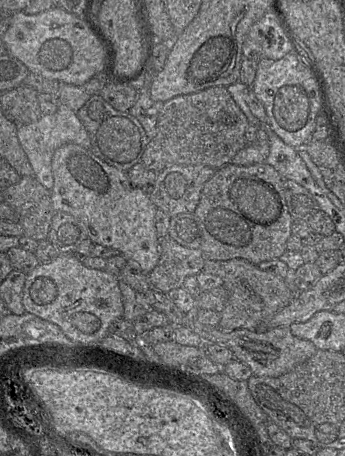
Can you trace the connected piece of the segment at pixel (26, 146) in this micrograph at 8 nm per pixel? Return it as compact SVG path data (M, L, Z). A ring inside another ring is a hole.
M59 103L57 111L50 115L42 115L37 121L17 128L17 138L33 170L33 176L47 190L54 185L52 174L52 158L55 151L66 144L75 144L90 149L88 134L78 119L76 112Z

